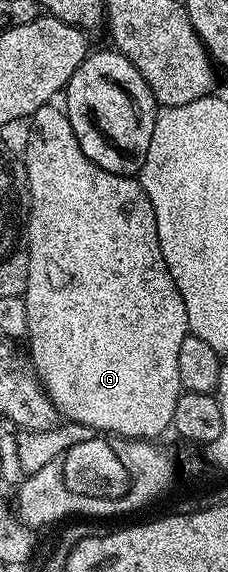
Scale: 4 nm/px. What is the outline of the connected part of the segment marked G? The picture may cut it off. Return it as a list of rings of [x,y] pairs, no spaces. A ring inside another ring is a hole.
[[[60,106],[41,107],[28,120],[27,126],[29,140],[25,143],[25,155],[23,154],[25,172],[29,178],[29,272],[23,296],[27,305],[29,330],[27,354],[45,386],[45,392],[57,407],[58,416],[70,423],[87,426],[96,433],[110,433],[122,439],[156,440],[156,435],[163,434],[165,430],[168,432],[173,425],[175,401],[179,401],[182,393],[179,381],[179,345],[183,345],[183,337],[190,334],[190,330],[183,297],[167,269],[167,261],[163,261],[163,249],[159,249],[155,209],[151,209],[151,201],[136,178],[116,175],[89,160],[87,153],[79,149],[75,129],[71,129],[71,121]]]

